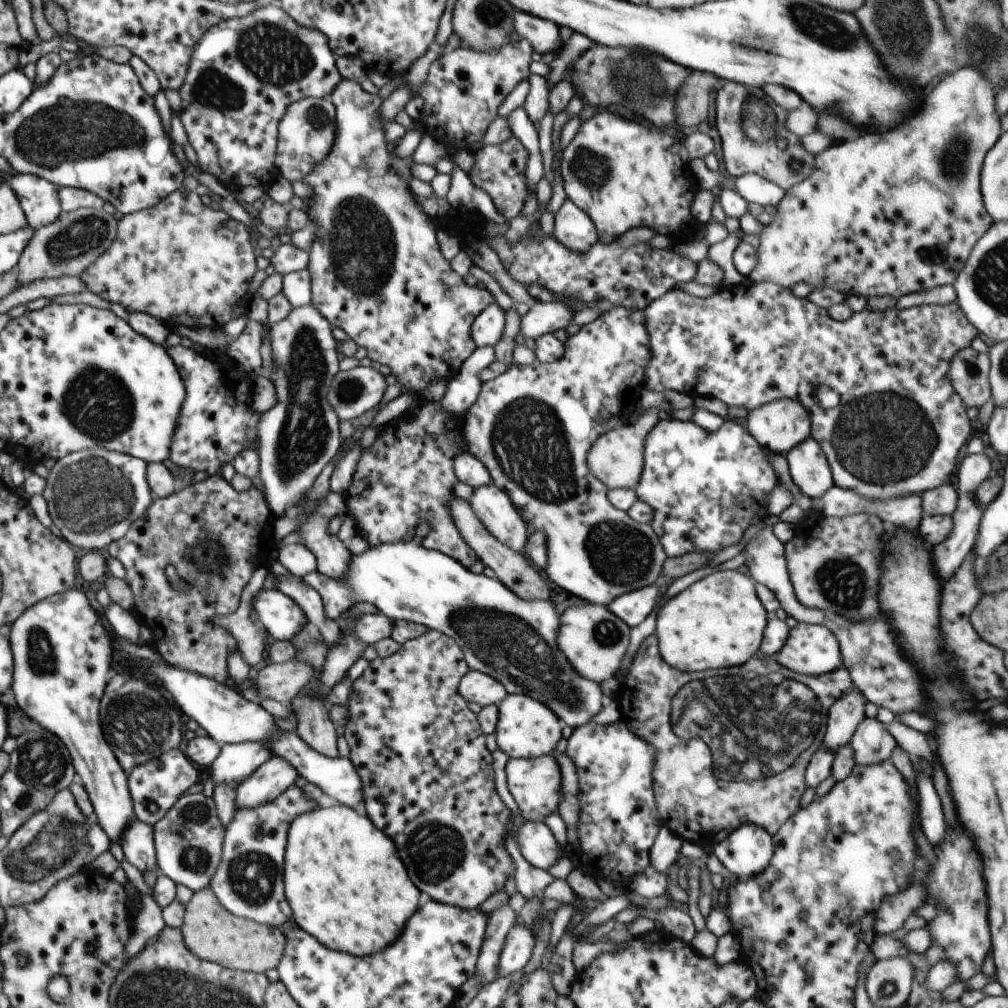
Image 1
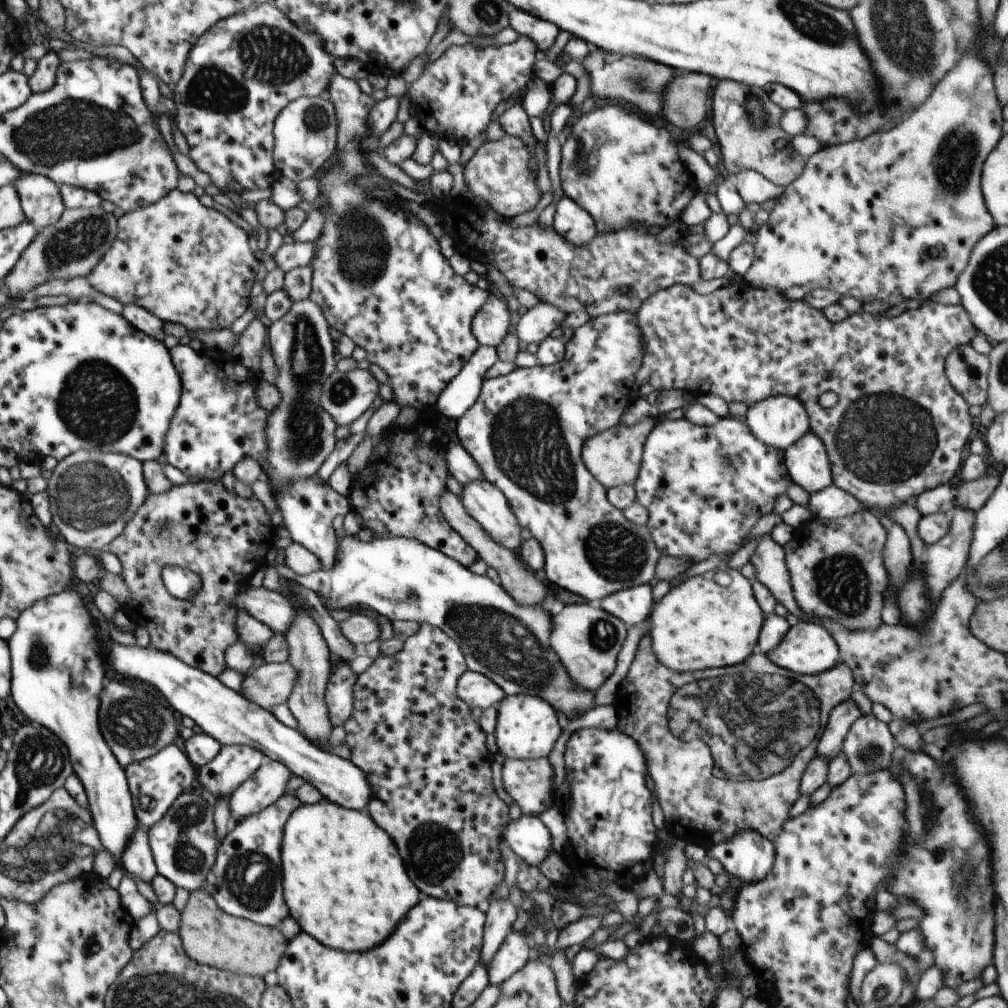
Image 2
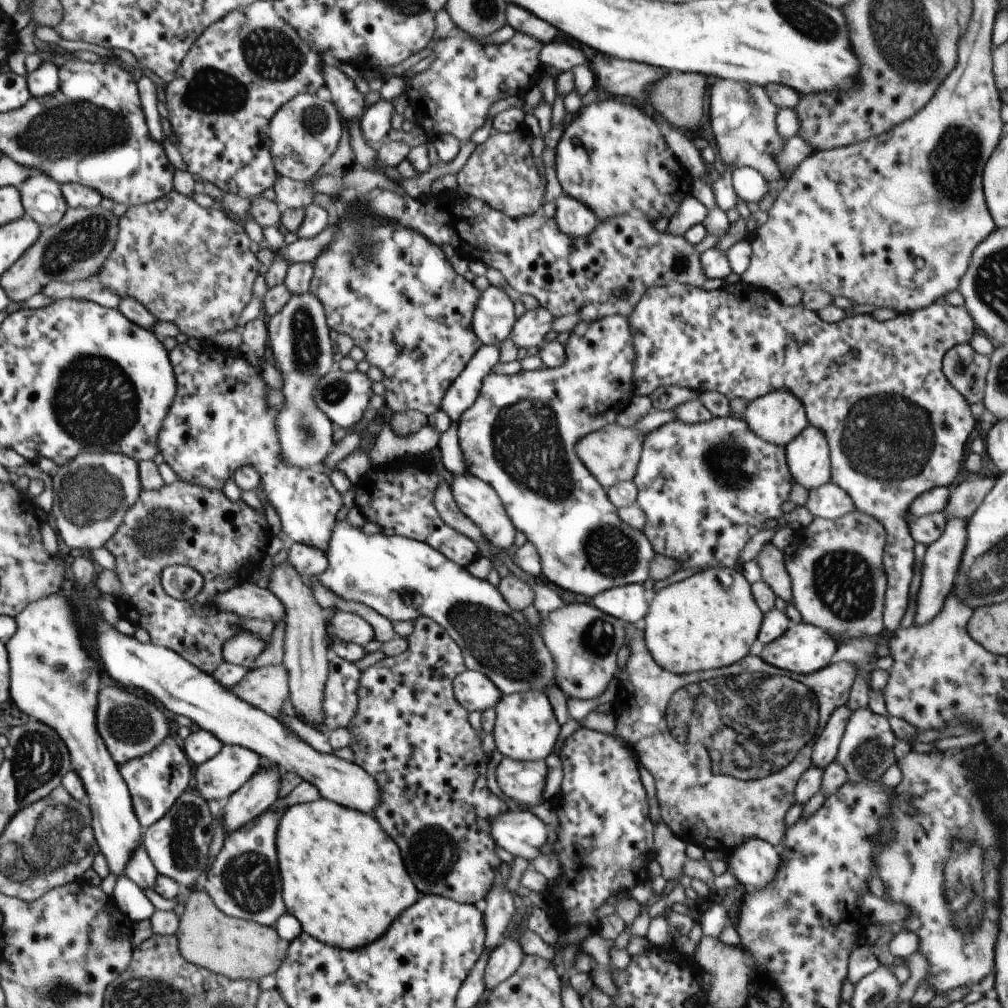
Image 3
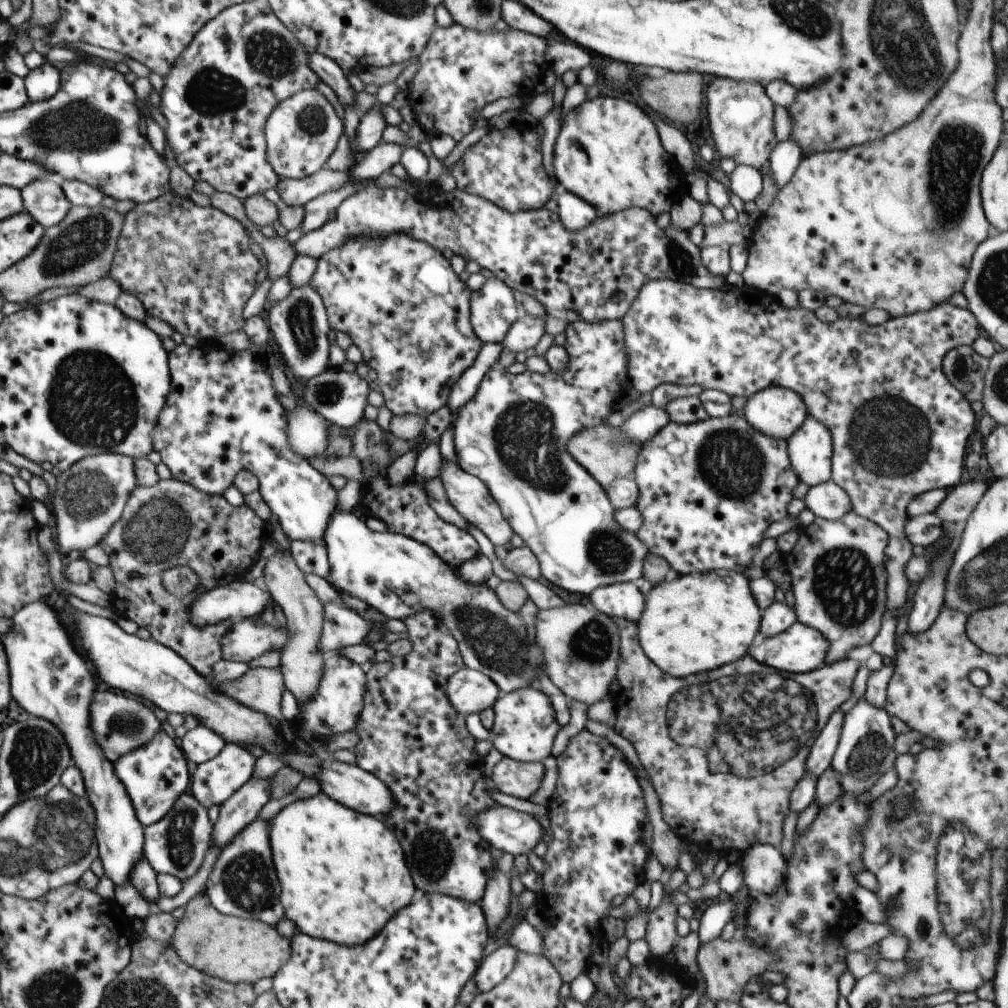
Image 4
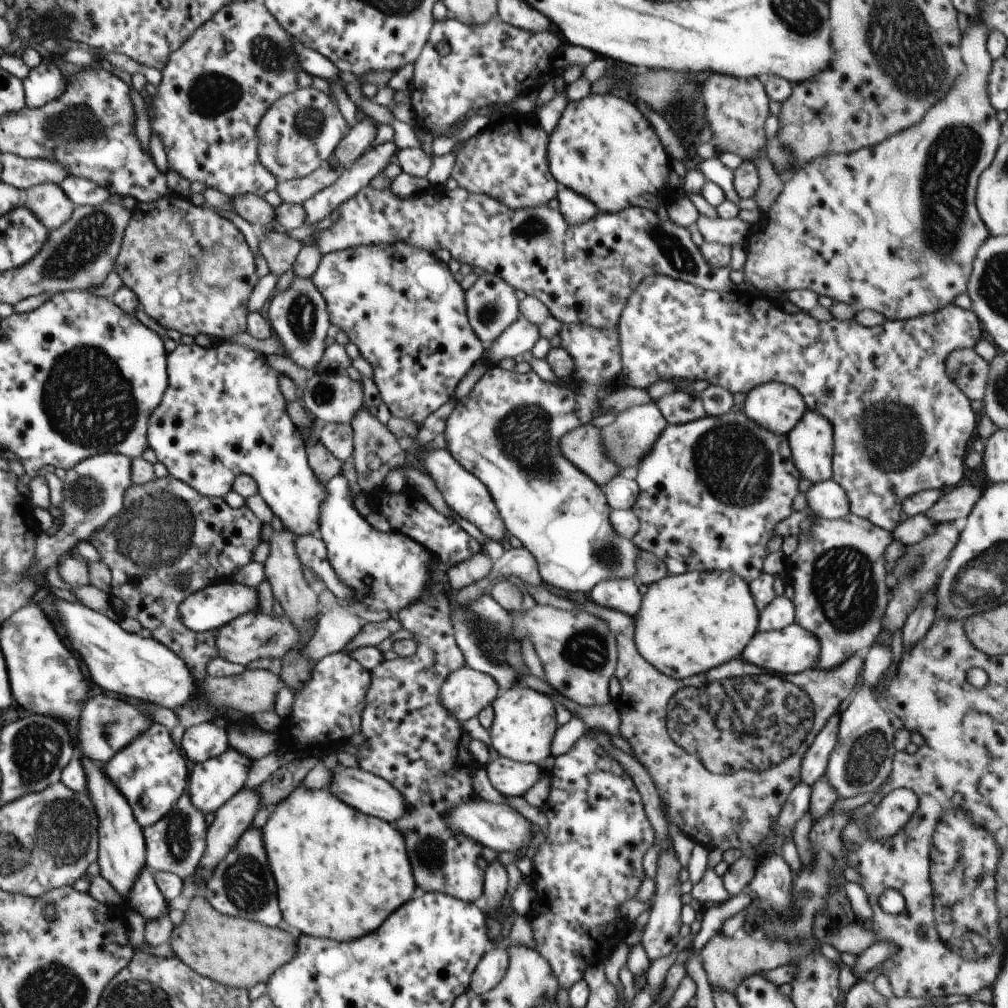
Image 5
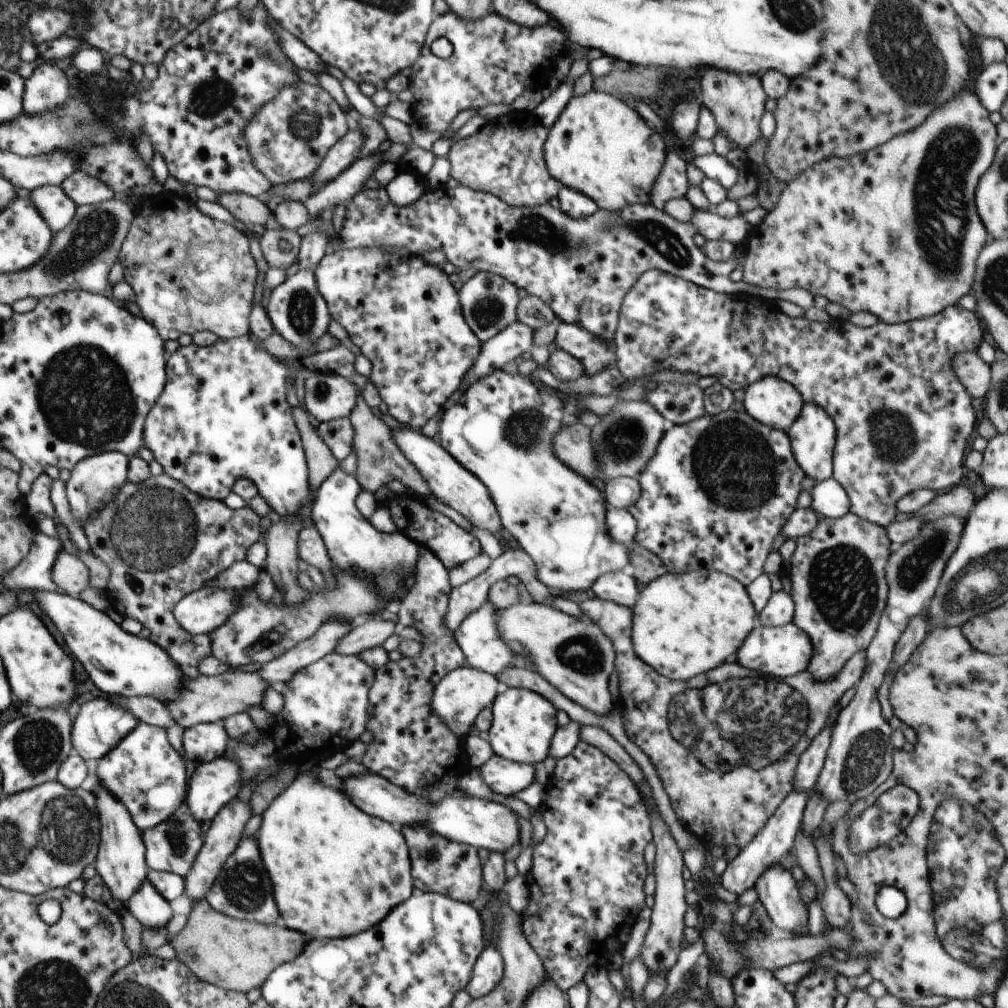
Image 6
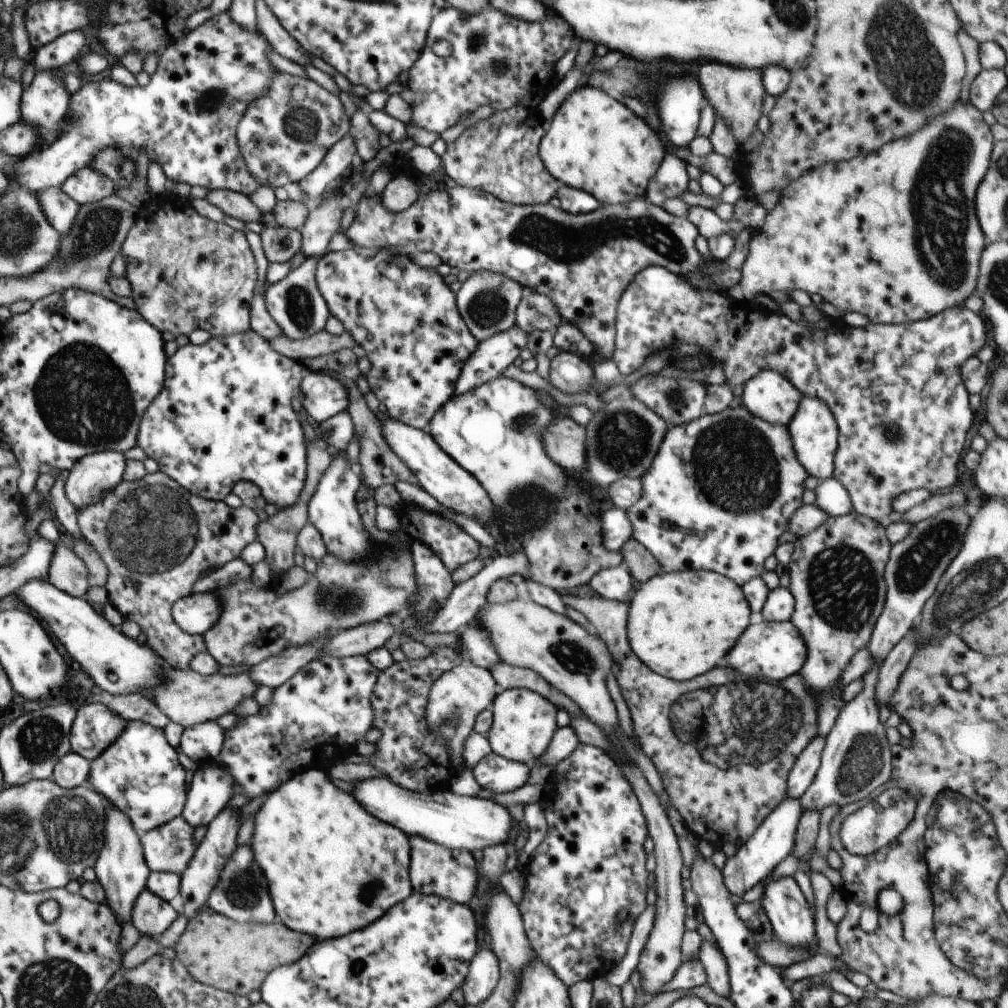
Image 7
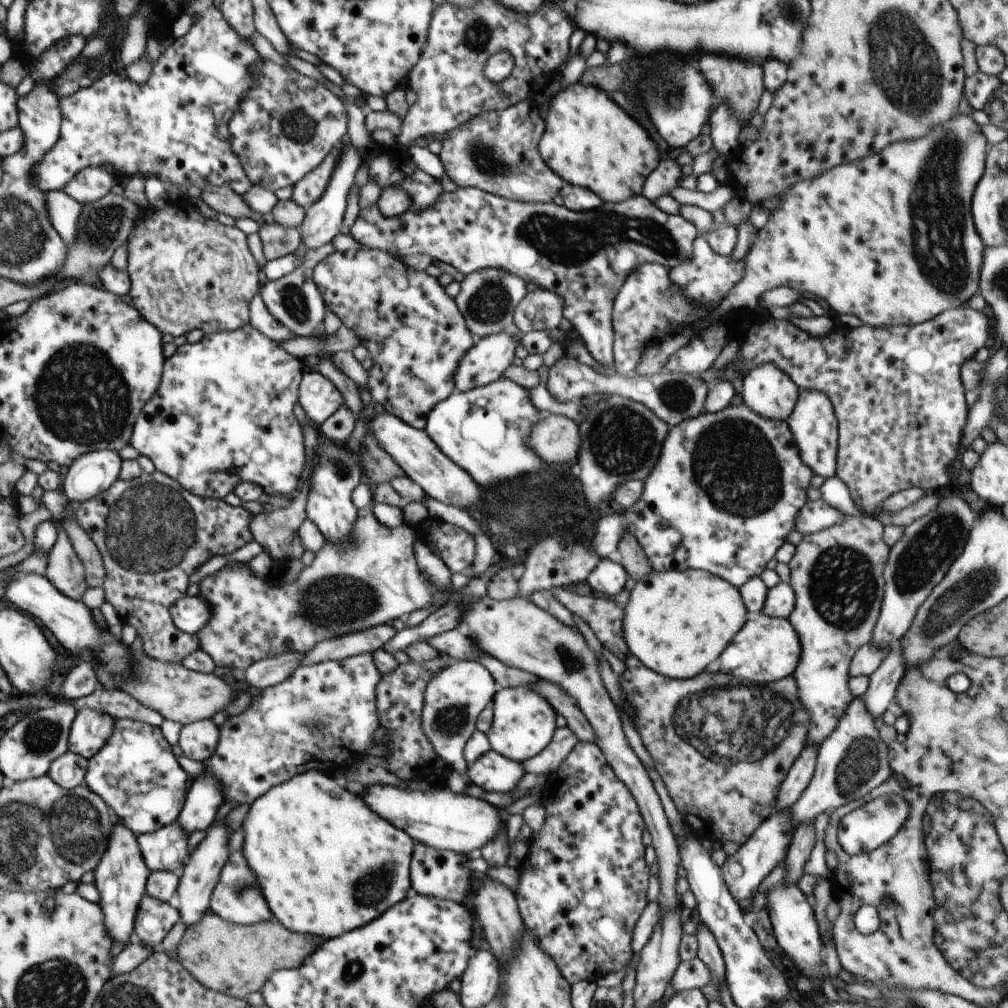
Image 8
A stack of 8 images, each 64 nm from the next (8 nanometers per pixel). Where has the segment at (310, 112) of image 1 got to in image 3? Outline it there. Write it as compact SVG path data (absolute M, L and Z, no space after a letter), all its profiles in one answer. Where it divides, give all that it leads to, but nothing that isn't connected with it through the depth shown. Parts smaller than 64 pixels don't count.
M300 93L286 104L283 104L272 117L269 124L271 155L276 172L282 177L290 177L298 182L310 181L312 176L330 160L336 152L342 136L342 119L332 101L320 99L317 95Z

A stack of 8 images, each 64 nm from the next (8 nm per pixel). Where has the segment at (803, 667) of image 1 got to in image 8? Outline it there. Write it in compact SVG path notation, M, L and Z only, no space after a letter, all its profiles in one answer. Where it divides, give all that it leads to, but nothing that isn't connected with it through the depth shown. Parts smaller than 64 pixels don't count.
M764 612L760 613L762 616L758 620L746 621L732 642L722 651L711 670L728 674L733 682L761 686L793 674L803 651L798 633L789 619L777 619L766 616Z

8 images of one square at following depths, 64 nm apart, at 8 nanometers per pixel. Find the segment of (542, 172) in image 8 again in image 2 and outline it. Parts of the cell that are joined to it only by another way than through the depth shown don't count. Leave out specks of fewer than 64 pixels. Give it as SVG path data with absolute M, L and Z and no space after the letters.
M506 134L499 141L486 141L463 166L472 196L482 197L498 215L506 220L534 209L542 194L536 186L536 173L529 167L530 148L520 137Z

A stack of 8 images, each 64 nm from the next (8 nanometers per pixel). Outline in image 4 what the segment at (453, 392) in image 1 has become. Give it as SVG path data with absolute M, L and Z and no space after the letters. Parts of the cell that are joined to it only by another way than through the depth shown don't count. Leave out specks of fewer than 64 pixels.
M486 343L481 346L478 356L474 359L472 366L469 366L456 381L450 390L447 403L445 404L452 411L452 423L457 419L458 411L474 398L483 376L492 368L498 365L502 343Z

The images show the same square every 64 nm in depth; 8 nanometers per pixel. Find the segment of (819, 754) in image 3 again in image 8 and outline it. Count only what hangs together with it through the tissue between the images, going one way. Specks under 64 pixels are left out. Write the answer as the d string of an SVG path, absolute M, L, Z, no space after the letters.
M806 745L794 761L777 794L776 811L790 809L802 796L814 776L819 748L818 745Z

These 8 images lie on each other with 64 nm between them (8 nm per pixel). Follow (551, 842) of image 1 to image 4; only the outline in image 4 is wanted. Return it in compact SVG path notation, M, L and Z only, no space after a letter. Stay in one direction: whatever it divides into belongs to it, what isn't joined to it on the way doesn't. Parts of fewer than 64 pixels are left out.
M502 805L482 811L473 821L484 840L512 856L532 852L538 842L549 836L535 816Z

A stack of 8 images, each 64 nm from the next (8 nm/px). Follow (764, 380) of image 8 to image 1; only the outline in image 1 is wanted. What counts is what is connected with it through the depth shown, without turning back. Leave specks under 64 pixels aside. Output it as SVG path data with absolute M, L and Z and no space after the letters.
M778 399L750 411L746 428L760 446L774 454L785 455L811 436L811 416L798 401Z

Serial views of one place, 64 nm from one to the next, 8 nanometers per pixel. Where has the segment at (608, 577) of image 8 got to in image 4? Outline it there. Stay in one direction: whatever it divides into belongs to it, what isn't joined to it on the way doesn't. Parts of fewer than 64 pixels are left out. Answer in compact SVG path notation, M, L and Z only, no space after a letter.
M627 582L598 587L588 600L601 613L636 623L644 612L646 596L640 591L639 583Z

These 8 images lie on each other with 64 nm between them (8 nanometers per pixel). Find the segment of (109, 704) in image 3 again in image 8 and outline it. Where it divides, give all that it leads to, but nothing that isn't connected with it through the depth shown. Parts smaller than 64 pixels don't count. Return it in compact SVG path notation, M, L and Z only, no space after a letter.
M93 708L77 711L69 732L69 750L89 759L114 736L115 718Z

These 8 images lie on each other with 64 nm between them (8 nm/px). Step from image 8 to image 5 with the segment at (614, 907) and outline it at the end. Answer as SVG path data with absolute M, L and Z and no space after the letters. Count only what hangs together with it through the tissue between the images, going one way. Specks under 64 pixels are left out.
M588 732L584 733L576 744L566 754L555 757L555 764L551 770L551 791L549 799L541 808L548 819L548 826L544 829L546 840L540 843L538 850L533 854L535 899L528 914L530 918L533 937L535 938L535 950L545 958L554 974L557 976L560 988L570 988L580 979L584 978L586 969L594 964L601 964L603 957L608 952L611 944L624 940L628 932L630 922L616 918L616 911L626 900L635 897L644 880L644 869L642 868L642 858L655 844L655 832L652 823L648 820L643 807L641 794L638 792L634 781L630 775L622 768L622 765L613 756L610 756L605 748Z

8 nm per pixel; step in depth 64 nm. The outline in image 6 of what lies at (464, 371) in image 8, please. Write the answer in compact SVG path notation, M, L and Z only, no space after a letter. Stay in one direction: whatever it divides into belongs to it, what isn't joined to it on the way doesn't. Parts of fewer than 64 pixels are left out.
M517 321L507 326L502 332L493 336L485 343L481 343L481 351L463 378L456 396L464 392L473 382L484 375L490 374L493 369L502 369L510 361L514 361L524 352L533 347L533 328Z

